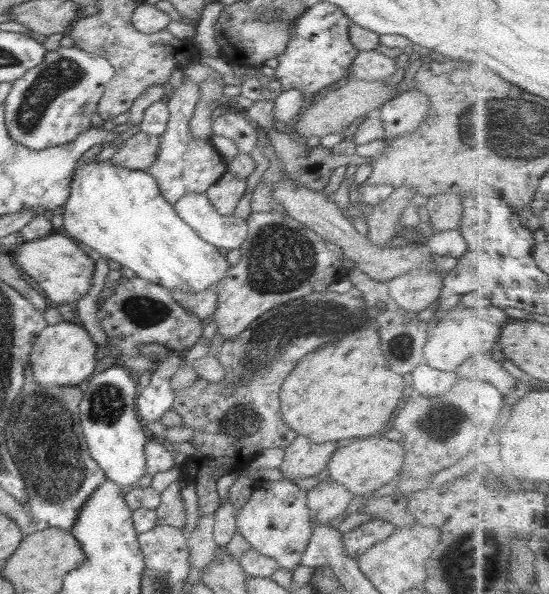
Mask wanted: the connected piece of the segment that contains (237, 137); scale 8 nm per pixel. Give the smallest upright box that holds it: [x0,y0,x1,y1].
[211,111,257,154]

